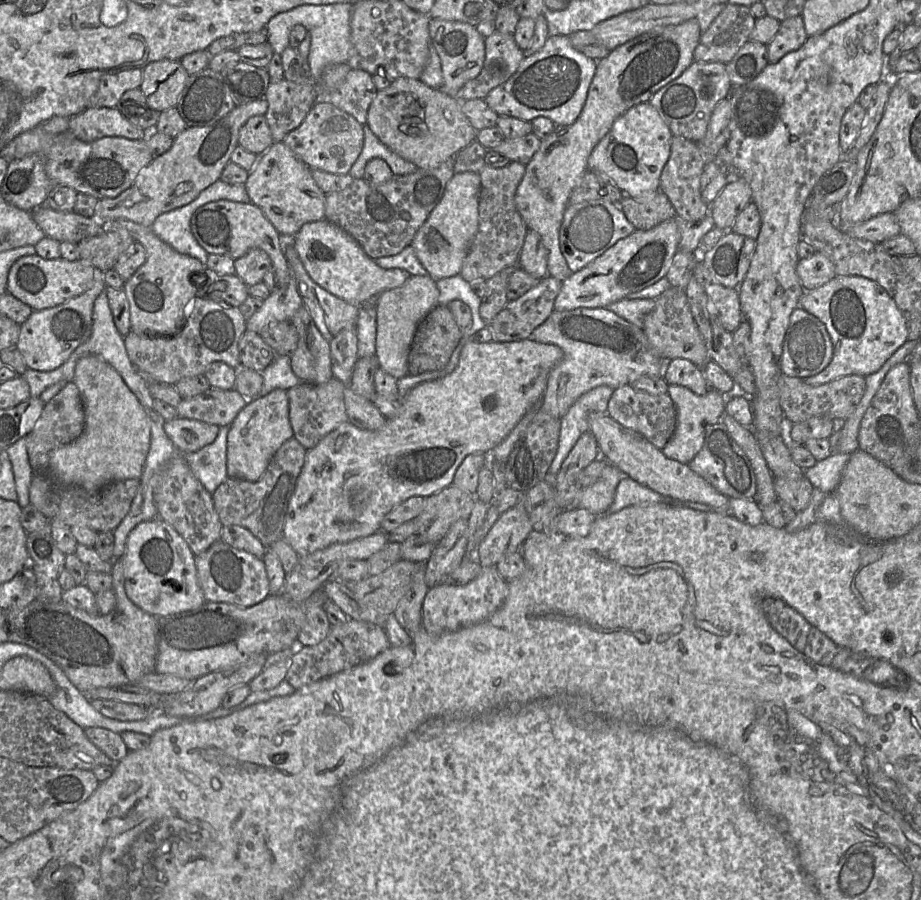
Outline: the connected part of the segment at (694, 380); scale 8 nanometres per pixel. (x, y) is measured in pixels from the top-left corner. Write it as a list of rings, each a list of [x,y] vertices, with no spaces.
[[[683,358],[670,360],[663,378],[668,385],[684,386],[697,395],[704,395],[710,389],[703,368]]]

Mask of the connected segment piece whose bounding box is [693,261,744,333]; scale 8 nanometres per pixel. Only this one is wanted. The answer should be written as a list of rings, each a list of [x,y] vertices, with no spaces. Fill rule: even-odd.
[[[701,261],[697,262],[693,269],[693,277],[704,285],[710,314],[716,316],[723,329],[733,333],[744,320],[738,289],[709,281],[708,270]]]

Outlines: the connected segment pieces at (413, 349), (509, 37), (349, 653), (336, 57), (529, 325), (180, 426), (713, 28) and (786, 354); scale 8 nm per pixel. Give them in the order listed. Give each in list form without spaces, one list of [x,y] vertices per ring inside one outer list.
[[[437,305],[417,327],[408,354],[408,375],[444,368],[462,337],[463,330],[448,307]]]
[[[493,32],[484,39],[485,60],[479,75],[458,91],[456,98],[461,102],[470,99],[485,99],[489,92],[505,83],[518,69],[526,57],[512,34]]]
[[[348,618],[341,625],[330,626],[328,635],[317,645],[296,647],[285,680],[295,690],[298,690],[321,679],[370,661],[390,646],[391,644],[383,627],[370,622]]]
[[[353,3],[324,5],[304,4],[272,17],[266,25],[267,42],[274,54],[282,54],[289,45],[289,33],[293,26],[302,25],[310,36],[310,50],[307,58],[310,78],[319,83],[324,68],[328,65],[347,63],[351,48],[351,16]]]
[[[547,275],[520,298],[509,301],[488,326],[492,331],[493,340],[511,342],[530,338],[532,332],[542,325],[554,311],[555,300],[561,291],[562,283],[561,280]]]
[[[176,417],[164,423],[164,431],[181,452],[195,452],[211,444],[220,426],[196,419]]]
[[[728,2],[701,35],[694,50],[694,61],[727,64],[750,41],[755,21],[750,7]]]
[[[801,307],[793,310],[787,328],[780,359],[781,371],[784,375],[805,379],[815,376],[831,362],[834,346],[825,325],[814,315]]]

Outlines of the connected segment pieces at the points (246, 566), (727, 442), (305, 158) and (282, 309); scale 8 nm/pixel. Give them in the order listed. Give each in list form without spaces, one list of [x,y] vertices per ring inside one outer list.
[[[220,539],[206,551],[195,556],[197,578],[208,602],[228,603],[239,607],[251,607],[270,595],[269,580],[262,559],[235,549]]]
[[[721,422],[706,427],[703,446],[687,465],[727,498],[753,499],[755,496],[756,478],[752,464]]]
[[[319,99],[301,125],[285,136],[283,143],[311,169],[346,175],[363,149],[364,125],[328,99]]]
[[[290,268],[290,274],[288,275],[288,281],[286,282],[286,284],[279,285],[279,287],[275,291],[271,292],[270,296],[264,300],[263,306],[257,312],[255,312],[250,318],[247,319],[246,321],[247,330],[260,334],[262,329],[269,323],[276,321],[290,322],[294,314],[302,305],[303,305],[302,298],[299,294],[296,280],[293,274],[291,273],[291,268]]]

